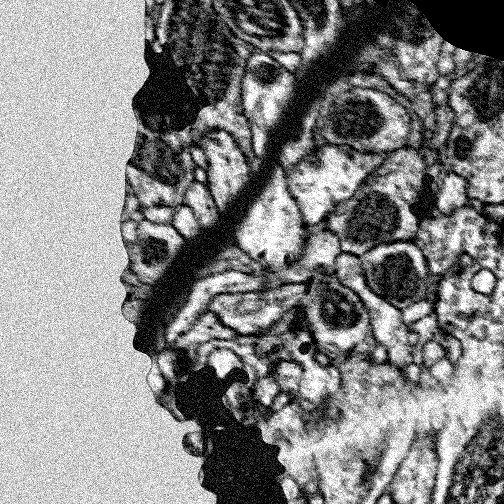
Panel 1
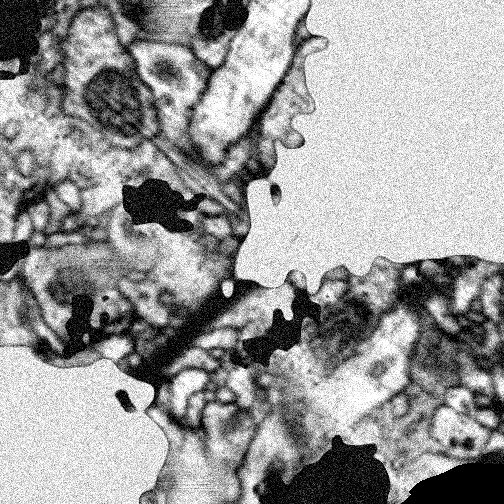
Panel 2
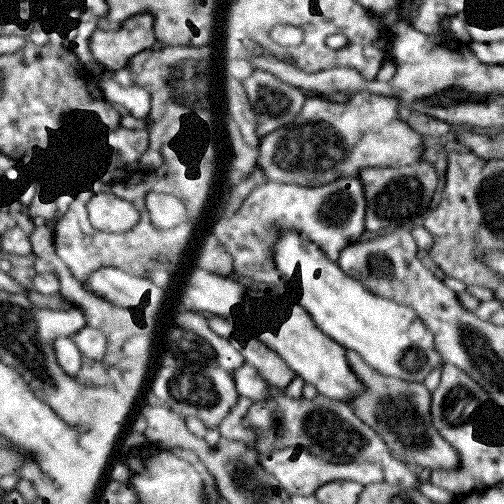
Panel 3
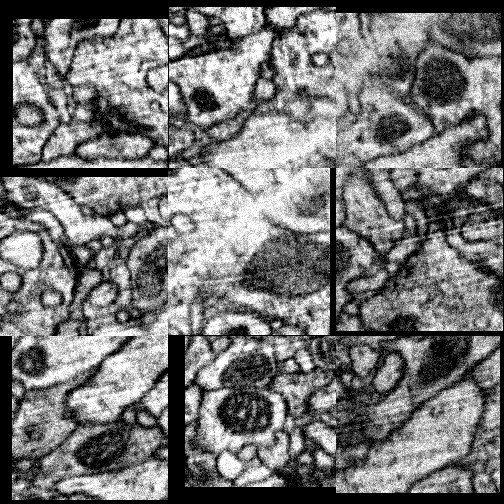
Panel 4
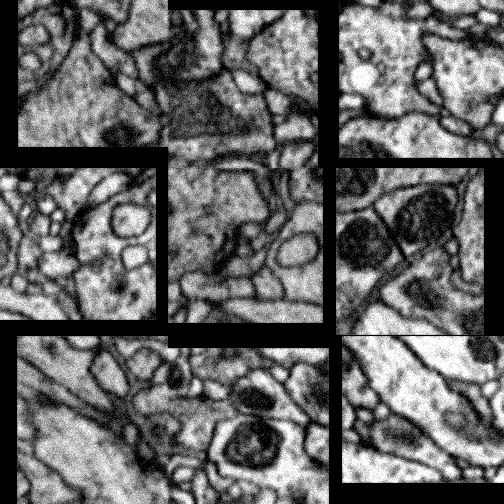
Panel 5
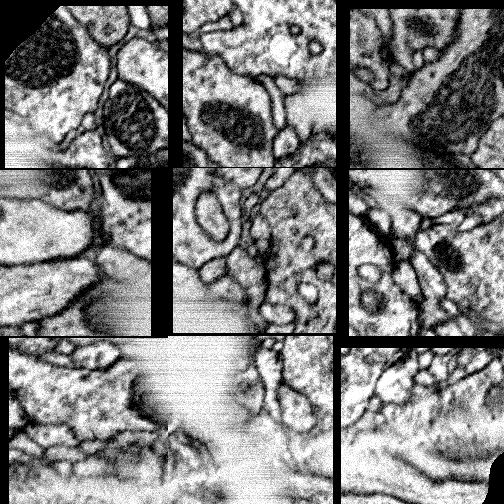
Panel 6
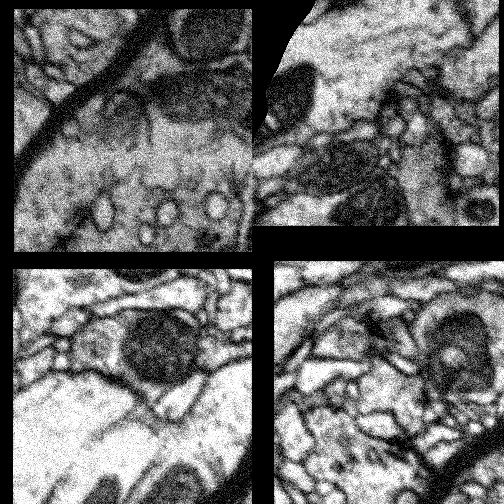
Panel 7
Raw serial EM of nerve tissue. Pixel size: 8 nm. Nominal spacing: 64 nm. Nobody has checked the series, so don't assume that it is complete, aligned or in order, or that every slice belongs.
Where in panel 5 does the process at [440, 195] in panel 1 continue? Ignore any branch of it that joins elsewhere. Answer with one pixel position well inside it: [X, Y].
[416, 148]

